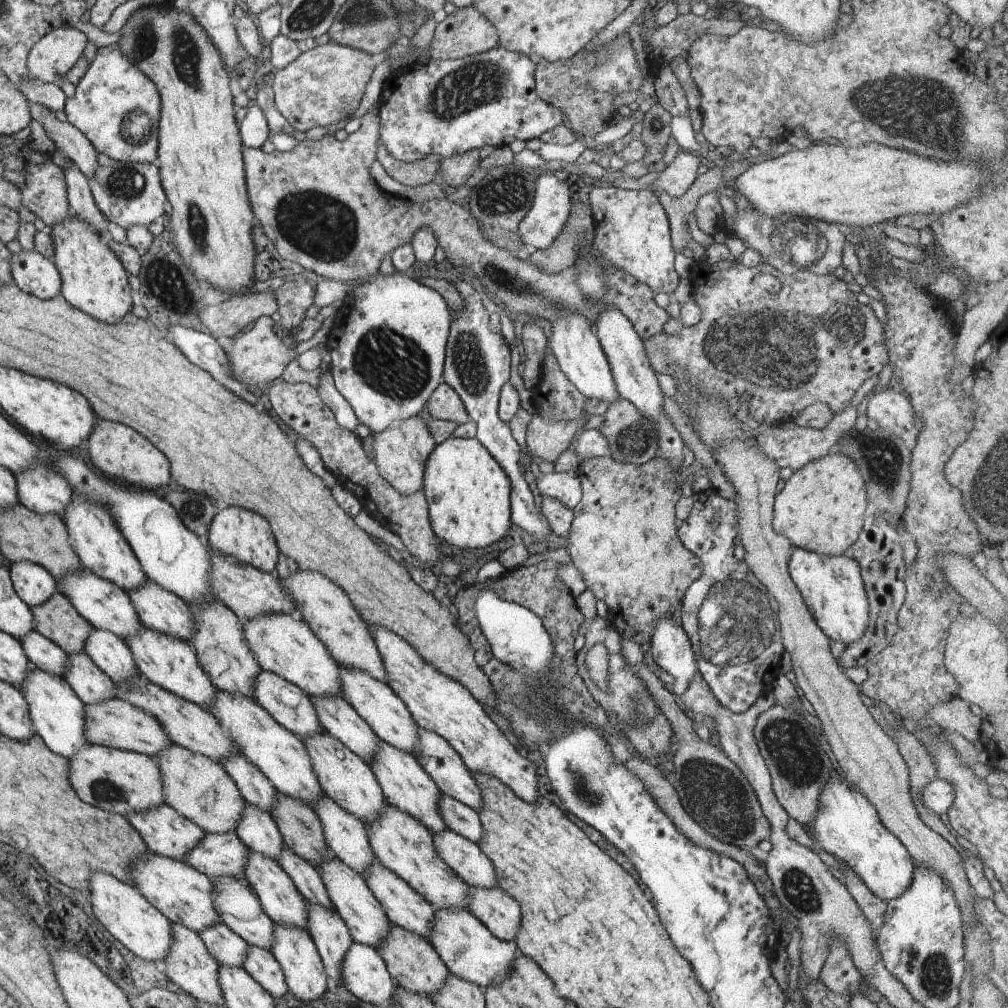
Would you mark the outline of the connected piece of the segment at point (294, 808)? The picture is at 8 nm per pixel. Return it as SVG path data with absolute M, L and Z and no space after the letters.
M276 791L276 802L271 816L283 837L285 847L306 860L315 869L330 858L322 824L315 811L300 800Z

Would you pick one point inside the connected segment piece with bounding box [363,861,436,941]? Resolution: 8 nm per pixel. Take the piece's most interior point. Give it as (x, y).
(405, 907)

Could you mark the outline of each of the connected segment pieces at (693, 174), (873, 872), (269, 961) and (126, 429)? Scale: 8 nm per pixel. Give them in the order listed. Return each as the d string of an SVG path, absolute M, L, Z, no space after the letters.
M680 149L671 166L652 184L654 192L664 191L673 197L681 197L697 179L700 163L696 153Z
M832 775L820 792L818 806L820 808L808 826L816 844L834 859L851 867L868 889L886 904L902 896L912 882L914 862L900 840L881 824L870 800L864 798L864 794L845 779L840 780Z
M250 945L243 968L272 996L279 1001L286 998L287 988L280 964L270 951Z
M100 419L87 441L90 460L104 476L113 480L122 480L131 487L157 493L169 489L171 472L168 458L130 426Z

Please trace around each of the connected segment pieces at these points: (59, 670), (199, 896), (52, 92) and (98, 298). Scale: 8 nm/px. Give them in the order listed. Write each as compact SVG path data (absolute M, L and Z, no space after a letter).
M35 630L30 635L24 636L20 641L32 666L38 668L38 670L50 672L54 676L64 676L66 666L68 666L68 655L60 646Z
M149 850L148 860L139 860L132 864L131 876L134 877L135 888L172 924L179 923L199 933L215 923L222 923L211 896L212 879L186 861L164 858Z
M30 78L17 88L27 97L30 104L37 103L63 117L67 97L58 83L41 83L37 79Z
M74 215L55 223L48 230L54 244L52 261L62 274L61 296L68 304L97 320L110 325L120 323L131 313L132 298L128 274L122 262L109 248L107 238Z

